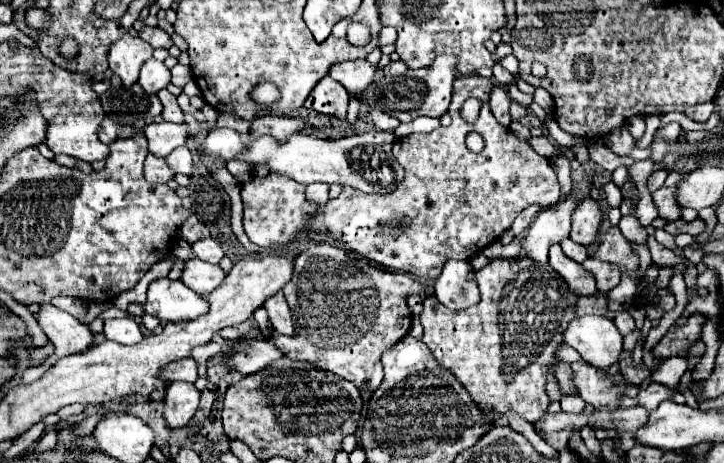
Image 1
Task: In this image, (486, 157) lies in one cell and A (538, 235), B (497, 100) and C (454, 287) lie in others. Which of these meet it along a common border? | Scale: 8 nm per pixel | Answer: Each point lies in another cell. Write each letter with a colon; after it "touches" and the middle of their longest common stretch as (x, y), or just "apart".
A: touches (551, 204)
B: touches (492, 111)
C: touches (446, 263)

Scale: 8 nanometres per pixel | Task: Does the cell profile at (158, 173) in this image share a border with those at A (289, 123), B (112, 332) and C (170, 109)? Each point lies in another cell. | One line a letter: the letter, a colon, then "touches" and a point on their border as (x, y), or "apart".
A: apart
B: apart
C: apart

